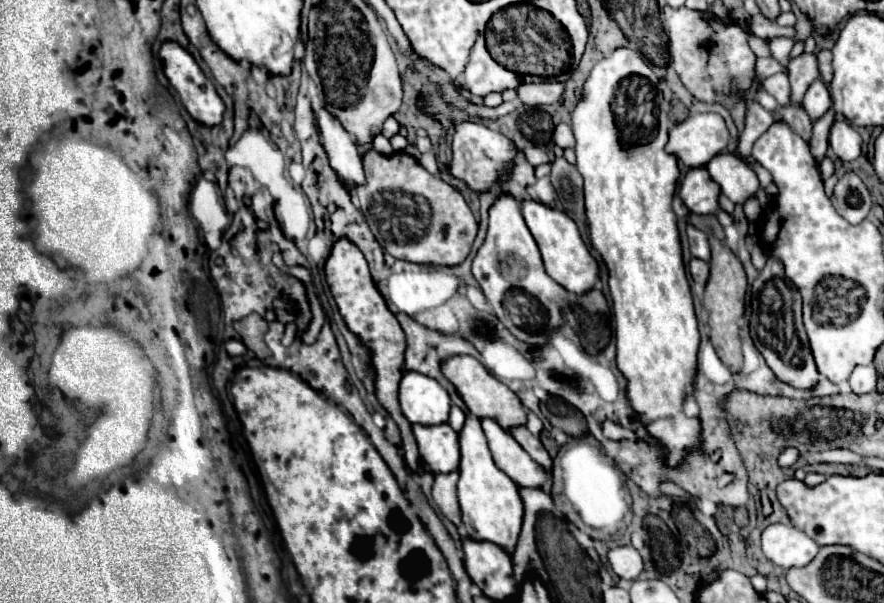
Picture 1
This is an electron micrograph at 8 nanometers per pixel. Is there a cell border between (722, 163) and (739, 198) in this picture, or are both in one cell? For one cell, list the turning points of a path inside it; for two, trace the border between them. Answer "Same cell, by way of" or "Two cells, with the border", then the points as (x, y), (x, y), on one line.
Same cell, by way of (731, 181)

